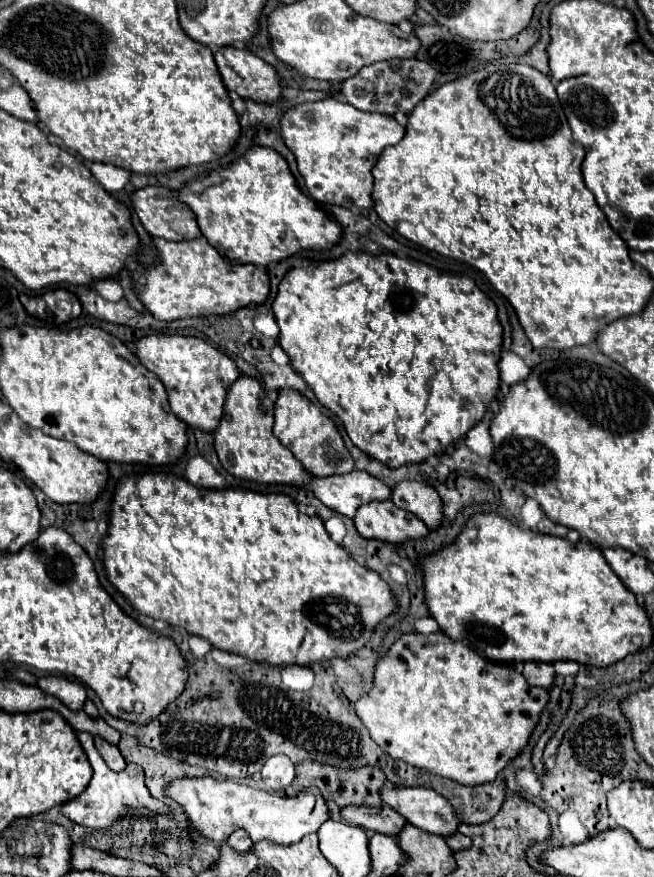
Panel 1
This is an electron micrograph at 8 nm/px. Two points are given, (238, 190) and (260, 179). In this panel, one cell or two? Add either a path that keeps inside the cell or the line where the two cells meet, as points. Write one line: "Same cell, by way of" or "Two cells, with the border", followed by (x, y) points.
Same cell, by way of (257, 173)

